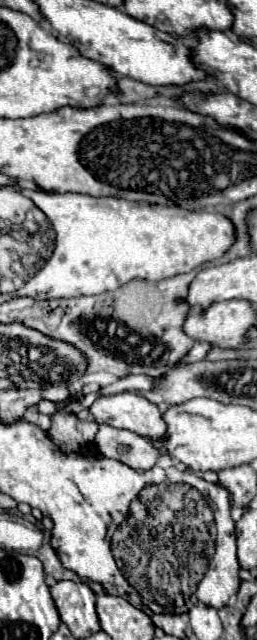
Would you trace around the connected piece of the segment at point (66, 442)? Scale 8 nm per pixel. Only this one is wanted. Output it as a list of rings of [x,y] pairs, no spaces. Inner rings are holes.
[[[55,413],[49,429],[51,441],[65,453],[93,449],[97,423],[83,423],[73,413]]]

